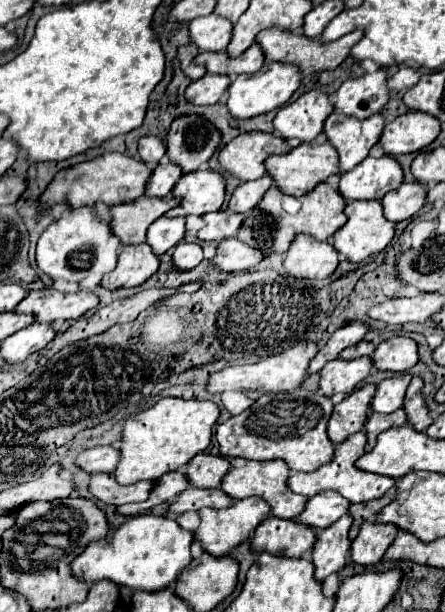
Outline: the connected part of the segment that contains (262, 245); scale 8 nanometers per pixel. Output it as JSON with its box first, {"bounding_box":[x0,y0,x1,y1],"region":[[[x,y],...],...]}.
{"bounding_box":[238,182,346,256],"region":[[[320,182],[314,190],[310,190],[306,196],[302,196],[300,200],[300,208],[288,210],[284,206],[284,194],[278,192],[278,188],[270,188],[262,200],[252,208],[254,212],[250,216],[246,216],[246,220],[242,222],[240,230],[238,230],[238,240],[262,250],[264,256],[270,254],[284,254],[288,252],[288,244],[292,244],[292,240],[298,234],[308,234],[318,242],[328,240],[340,226],[346,224],[346,216],[344,216],[344,206],[346,202],[342,202],[342,196],[338,194],[336,188],[332,188],[328,182]]]}

